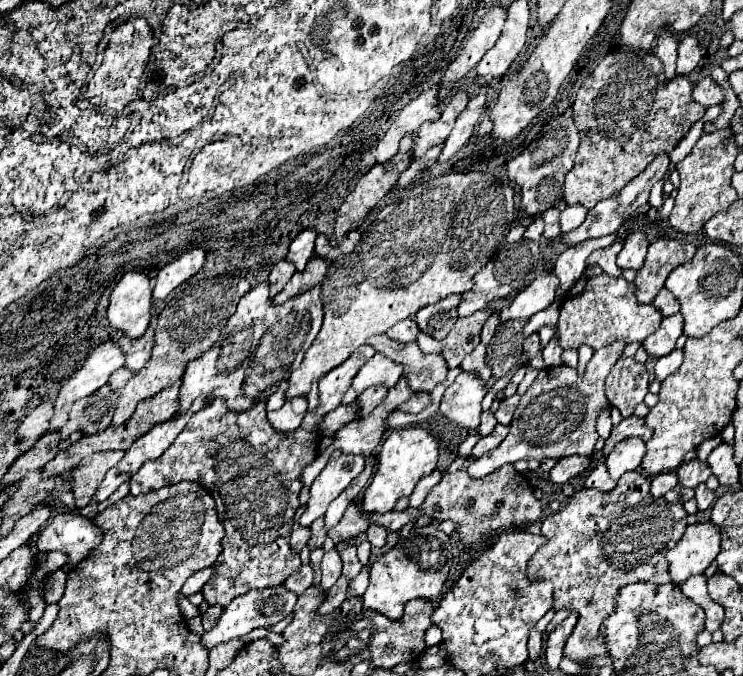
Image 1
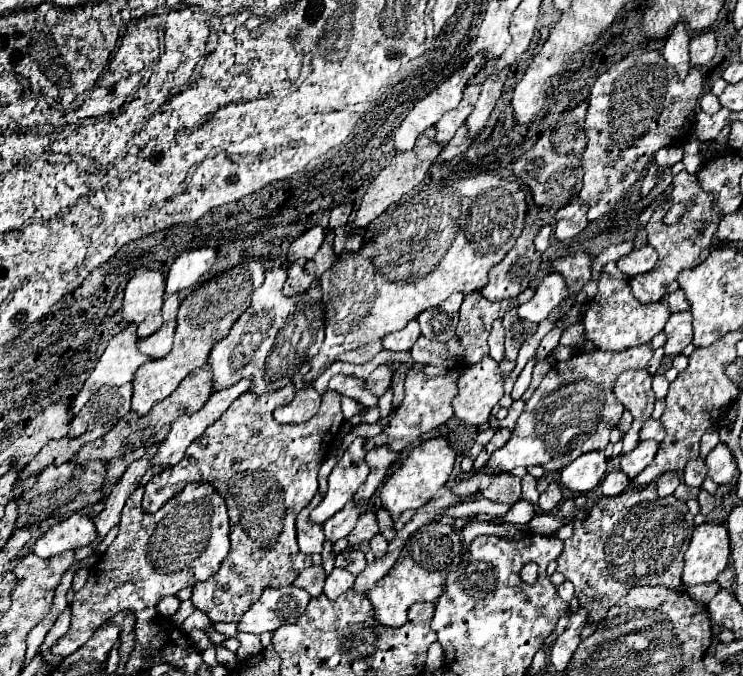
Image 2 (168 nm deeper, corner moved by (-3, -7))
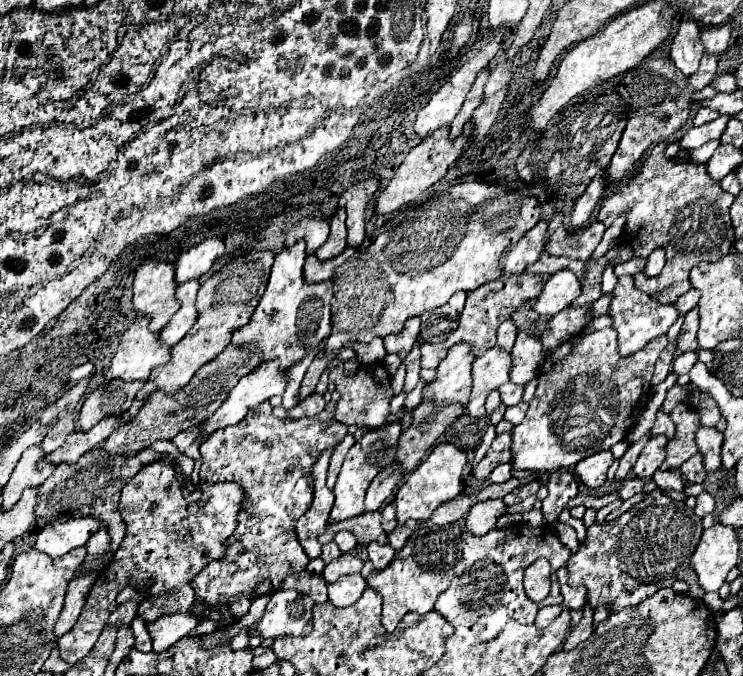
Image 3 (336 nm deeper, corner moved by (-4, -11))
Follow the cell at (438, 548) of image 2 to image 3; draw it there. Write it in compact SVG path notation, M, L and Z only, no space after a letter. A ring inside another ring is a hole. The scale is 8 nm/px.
M456 525L436 527L434 531L418 529L386 569L370 573L366 583L382 595L382 625L388 633L396 629L406 613L422 615L434 609L436 597L450 585L454 567L460 561L460 535L462 531Z

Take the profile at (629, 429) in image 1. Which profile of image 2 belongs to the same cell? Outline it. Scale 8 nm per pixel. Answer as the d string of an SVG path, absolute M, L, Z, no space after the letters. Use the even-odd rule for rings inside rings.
M649 419L649 421L643 425L639 437L641 437L641 441L653 439L653 441L659 443L659 441L665 437L665 429L663 429L663 425L661 425L657 419Z

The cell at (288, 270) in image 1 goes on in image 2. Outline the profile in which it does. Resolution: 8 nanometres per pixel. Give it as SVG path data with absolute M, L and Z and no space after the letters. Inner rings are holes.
M297 259L297 261L289 267L289 277L287 277L287 283L285 283L285 287L283 287L283 293L285 293L285 295L295 295L295 293L307 291L309 287L315 285L317 277L305 273L305 263L307 263L305 259Z

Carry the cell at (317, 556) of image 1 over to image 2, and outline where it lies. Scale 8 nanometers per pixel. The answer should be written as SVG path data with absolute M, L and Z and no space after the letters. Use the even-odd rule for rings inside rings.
M325 541L325 545L323 545L323 553L321 553L321 557L323 557L323 569L325 569L325 573L331 573L331 571L333 571L333 557L335 557L335 553L333 553L333 545L331 545L331 541Z

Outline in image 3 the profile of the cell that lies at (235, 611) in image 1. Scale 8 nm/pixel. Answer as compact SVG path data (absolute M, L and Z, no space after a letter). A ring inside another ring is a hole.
M276 591L276 595L270 597L264 615L256 627L258 635L262 639L304 635L312 617L312 605L312 599L298 591Z

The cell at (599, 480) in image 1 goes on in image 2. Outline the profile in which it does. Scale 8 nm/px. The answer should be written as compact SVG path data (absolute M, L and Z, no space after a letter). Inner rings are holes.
M611 471L605 481L601 483L601 491L603 495L607 497L613 497L613 495L621 495L627 487L629 487L631 479L627 479L627 475L623 475L623 471Z

